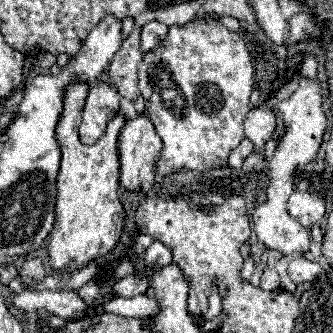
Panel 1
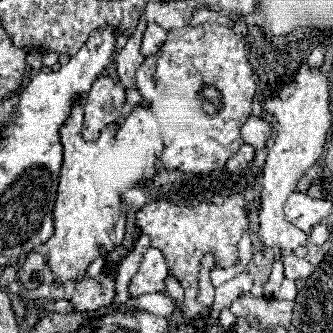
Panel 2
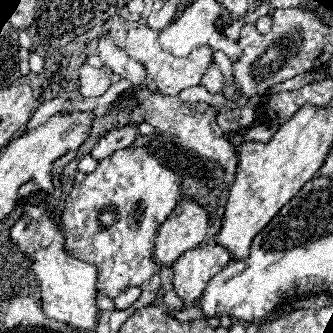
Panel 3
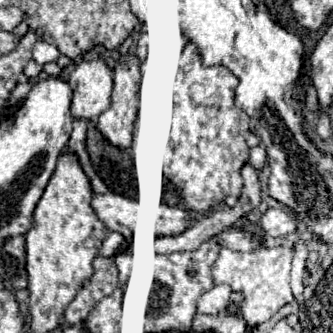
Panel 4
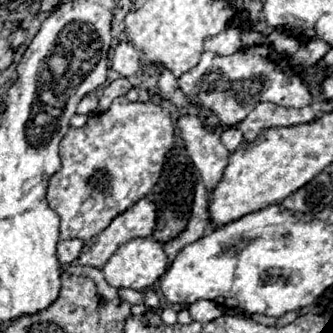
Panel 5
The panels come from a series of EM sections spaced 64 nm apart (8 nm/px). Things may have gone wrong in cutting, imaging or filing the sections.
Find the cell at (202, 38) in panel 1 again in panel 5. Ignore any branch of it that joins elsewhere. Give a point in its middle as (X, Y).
(128, 141)

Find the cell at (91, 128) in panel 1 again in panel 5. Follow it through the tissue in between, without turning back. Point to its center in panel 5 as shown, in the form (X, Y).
(138, 262)

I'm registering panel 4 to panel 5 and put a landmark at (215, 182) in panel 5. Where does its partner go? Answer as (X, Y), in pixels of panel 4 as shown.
(89, 198)

